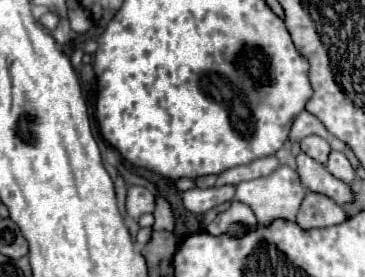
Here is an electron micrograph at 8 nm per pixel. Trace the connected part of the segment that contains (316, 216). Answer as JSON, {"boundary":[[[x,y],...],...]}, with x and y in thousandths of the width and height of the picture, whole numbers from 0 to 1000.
{"boundary":[[[844,697],[827,726],[811,805],[827,827],[860,827],[860,819],[910,819],[937,805],[942,791],[948,791],[942,755],[904,711],[888,711],[877,697]]]}

